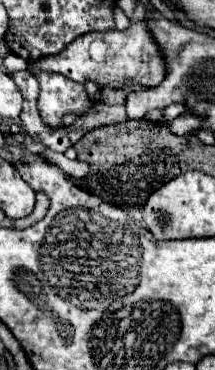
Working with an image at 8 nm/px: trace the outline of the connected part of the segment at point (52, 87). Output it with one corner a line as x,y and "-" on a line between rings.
39,72
35,78
41,84
41,96
37,100
37,108
41,112
41,120
51,126
59,128
63,116
69,112
87,112
89,110
89,96
83,84
71,82
61,74

